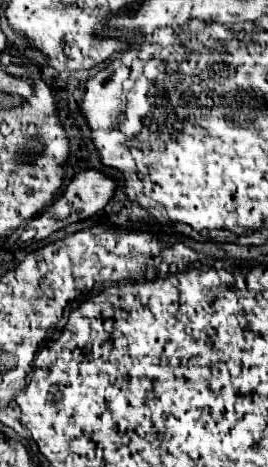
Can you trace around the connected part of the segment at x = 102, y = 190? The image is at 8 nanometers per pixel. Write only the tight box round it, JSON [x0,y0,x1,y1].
[34,170,116,240]

